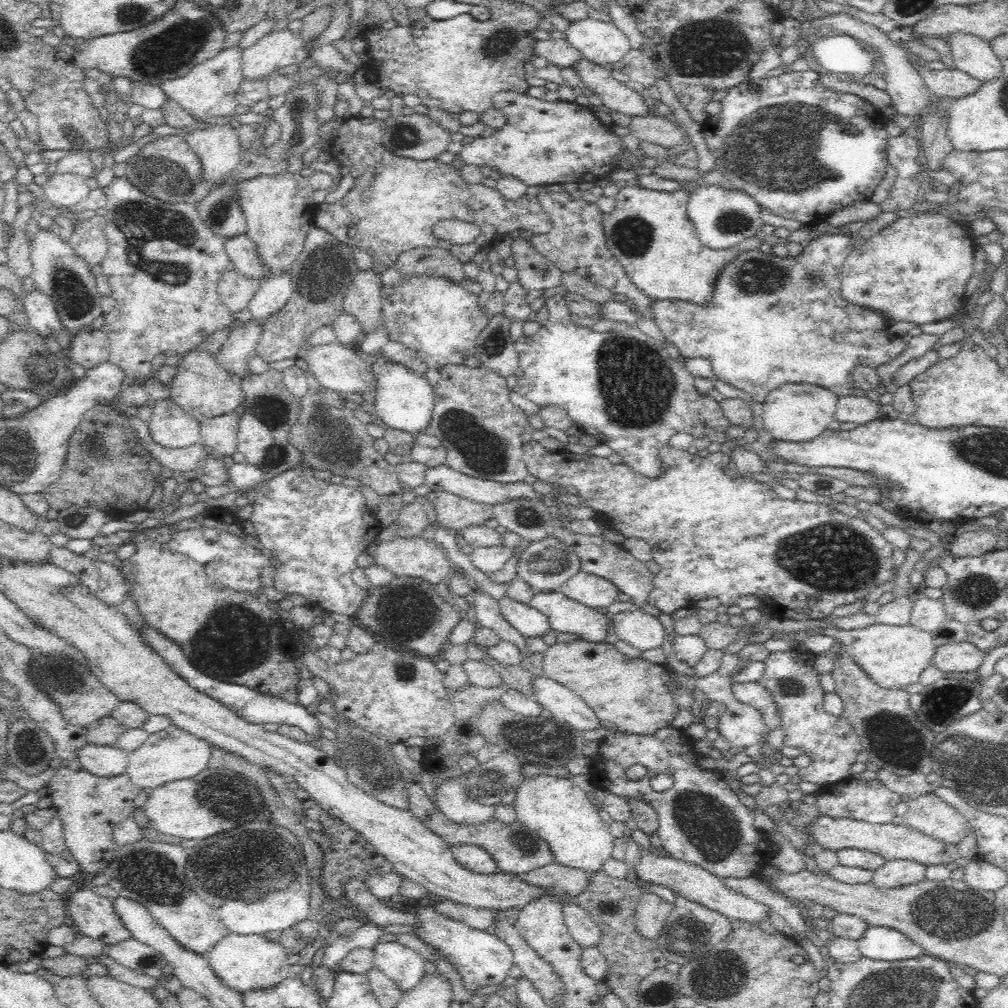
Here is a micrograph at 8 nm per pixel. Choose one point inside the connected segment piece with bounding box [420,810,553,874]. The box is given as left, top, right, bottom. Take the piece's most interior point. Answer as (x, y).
(514, 850)

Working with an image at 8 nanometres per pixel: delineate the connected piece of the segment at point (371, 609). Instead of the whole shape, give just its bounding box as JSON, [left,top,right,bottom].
[353,578,464,657]

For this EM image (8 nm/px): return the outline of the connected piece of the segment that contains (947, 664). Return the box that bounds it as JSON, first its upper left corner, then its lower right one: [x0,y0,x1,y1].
[931,640,984,674]

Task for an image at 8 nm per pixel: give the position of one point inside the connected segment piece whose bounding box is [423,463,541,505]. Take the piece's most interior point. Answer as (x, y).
(442, 477)

